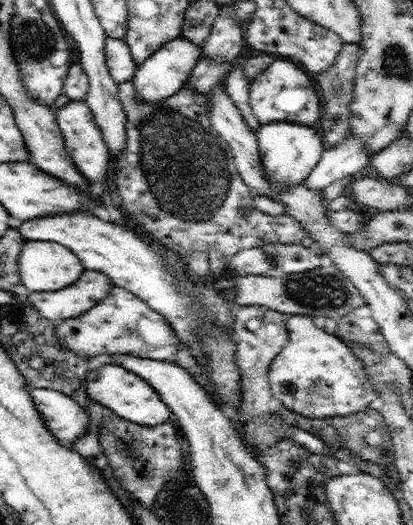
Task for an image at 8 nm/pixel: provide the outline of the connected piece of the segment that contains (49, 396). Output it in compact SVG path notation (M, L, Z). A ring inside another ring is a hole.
M47 388L31 389L29 395L51 435L64 448L87 434L89 416L69 396Z

